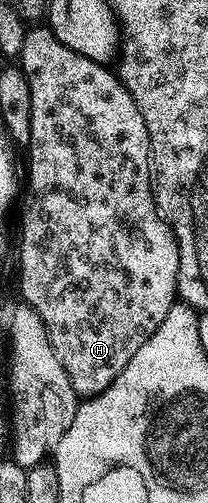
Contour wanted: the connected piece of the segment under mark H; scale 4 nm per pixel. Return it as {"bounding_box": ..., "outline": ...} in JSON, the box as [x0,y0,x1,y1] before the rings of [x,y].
{"bounding_box":[16,25,180,397],"outline":[[[34,25],[34,26],[31,26],[31,27],[30,27],[30,28],[29,28],[29,30],[27,30],[27,32],[26,32],[26,36],[25,36],[25,37],[24,37],[24,45],[23,45],[23,46],[22,46],[22,53],[21,53],[21,56],[20,56],[20,68],[21,68],[21,70],[22,70],[22,73],[23,73],[23,75],[24,75],[24,77],[26,77],[26,78],[27,78],[27,81],[28,81],[28,88],[29,88],[29,92],[30,92],[30,93],[31,93],[31,99],[32,99],[32,111],[31,111],[31,137],[30,137],[30,143],[29,143],[29,146],[28,146],[28,152],[30,152],[30,195],[31,195],[31,199],[30,199],[30,204],[28,204],[28,205],[27,205],[27,207],[26,207],[26,212],[24,212],[24,213],[23,213],[23,215],[22,215],[22,240],[20,240],[20,241],[19,241],[19,243],[18,243],[18,240],[17,240],[17,243],[16,243],[16,251],[17,251],[17,247],[18,247],[18,283],[19,283],[19,285],[20,285],[20,286],[22,286],[22,296],[21,296],[21,298],[22,298],[22,299],[23,299],[23,300],[24,300],[24,301],[25,301],[25,303],[27,303],[27,305],[28,305],[28,306],[30,306],[30,307],[31,307],[31,308],[32,308],[32,309],[34,309],[34,310],[35,310],[35,311],[36,311],[36,313],[38,313],[38,314],[39,314],[39,315],[40,315],[40,319],[41,319],[41,321],[44,321],[44,325],[45,325],[45,326],[46,326],[46,327],[47,327],[47,333],[48,333],[48,337],[49,337],[49,338],[50,338],[50,339],[51,339],[51,347],[52,347],[52,349],[53,349],[53,350],[54,350],[54,351],[55,351],[55,357],[57,357],[57,358],[58,358],[58,361],[59,361],[59,363],[60,363],[60,365],[62,365],[62,366],[63,366],[63,369],[64,369],[64,373],[66,373],[66,374],[67,374],[67,375],[68,375],[68,379],[69,379],[69,380],[70,380],[70,382],[71,382],[71,385],[72,385],[72,389],[74,389],[74,390],[75,390],[75,393],[76,393],[76,395],[77,395],[77,396],[78,396],[78,397],[93,397],[93,396],[95,396],[95,395],[98,395],[98,394],[99,394],[99,393],[100,393],[100,392],[101,392],[101,391],[103,391],[103,390],[104,390],[104,389],[108,389],[108,385],[112,385],[112,381],[116,381],[116,377],[120,377],[120,373],[121,373],[121,372],[122,372],[122,370],[123,370],[123,369],[124,369],[124,365],[128,365],[128,361],[132,361],[132,357],[136,357],[136,349],[140,349],[140,345],[144,345],[144,341],[148,341],[148,340],[149,340],[149,339],[150,339],[150,338],[151,338],[151,337],[152,337],[152,333],[156,333],[156,329],[157,329],[157,328],[158,328],[158,326],[160,326],[160,324],[162,324],[162,322],[163,322],[163,321],[164,321],[164,317],[168,317],[168,313],[169,313],[169,312],[170,312],[170,308],[171,308],[171,307],[173,307],[173,306],[174,306],[174,304],[175,304],[175,302],[176,302],[176,292],[177,292],[177,289],[178,289],[178,266],[179,266],[179,265],[180,265],[180,253],[179,253],[179,252],[178,252],[178,243],[177,243],[177,242],[176,242],[176,241],[175,241],[175,240],[174,240],[174,233],[173,233],[173,231],[171,231],[171,230],[170,230],[170,225],[169,225],[169,223],[167,223],[167,222],[166,222],[166,220],[165,220],[165,219],[163,219],[163,218],[162,218],[162,215],[161,215],[161,213],[159,213],[159,211],[158,211],[158,203],[157,203],[157,202],[156,202],[156,201],[155,201],[155,200],[154,200],[154,190],[153,190],[153,189],[152,189],[152,185],[151,185],[151,184],[150,184],[150,138],[149,138],[149,137],[148,137],[148,125],[144,125],[144,117],[140,117],[140,109],[136,109],[136,101],[132,101],[132,97],[131,97],[131,96],[130,96],[130,94],[129,94],[129,93],[128,93],[128,89],[127,89],[127,88],[126,88],[126,87],[125,87],[125,85],[123,85],[123,84],[122,84],[122,81],[121,81],[121,79],[119,79],[119,78],[118,78],[118,76],[117,76],[117,74],[115,74],[115,72],[114,72],[114,71],[113,71],[113,70],[111,70],[111,68],[110,68],[110,67],[109,67],[109,66],[106,66],[106,65],[103,65],[103,64],[101,64],[101,63],[97,63],[97,62],[96,62],[96,61],[92,61],[92,60],[91,60],[91,59],[89,59],[89,58],[88,58],[88,57],[84,57],[84,56],[83,56],[83,55],[81,55],[81,54],[80,54],[80,53],[76,53],[76,52],[75,52],[75,51],[73,51],[73,50],[72,50],[72,49],[68,49],[68,45],[64,45],[64,44],[63,44],[63,43],[62,43],[62,42],[60,42],[60,40],[58,40],[58,39],[57,39],[57,38],[56,38],[56,36],[54,36],[54,34],[53,34],[53,33],[52,33],[52,32],[51,32],[51,31],[50,31],[50,28],[49,28],[49,26],[46,26],[46,25],[42,25],[42,27],[36,27],[36,26],[40,26],[40,25]]]}

